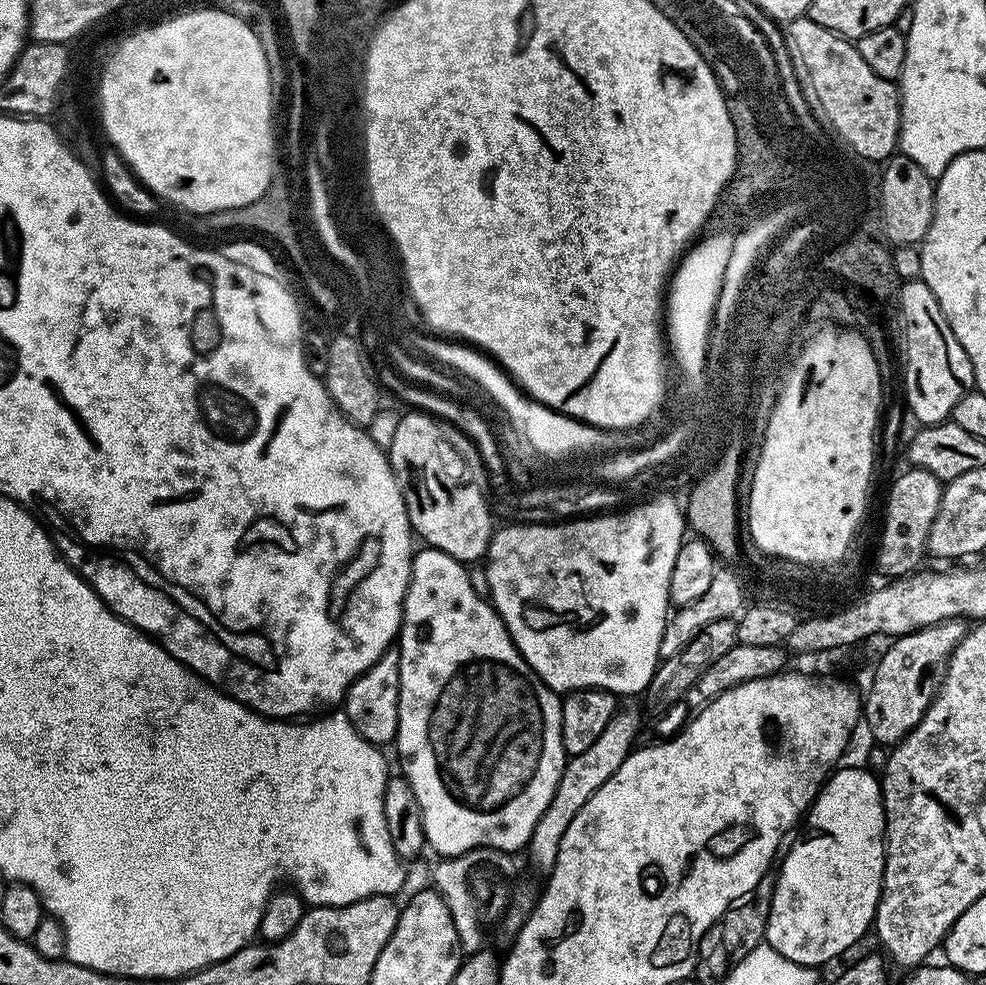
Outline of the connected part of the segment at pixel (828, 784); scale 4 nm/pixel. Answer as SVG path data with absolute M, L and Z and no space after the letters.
M837 767L824 781L806 813L804 840L796 840L779 861L775 888L765 923L763 939L790 962L819 969L848 952L864 935L869 935L880 901L880 883L884 881L884 798L882 784L867 767Z

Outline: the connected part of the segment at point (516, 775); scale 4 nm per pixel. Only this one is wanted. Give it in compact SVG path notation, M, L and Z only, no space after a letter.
M424 546L421 549L412 558L412 581L408 583L408 592L404 596L404 619L400 622L400 705L394 749L400 755L400 764L404 767L401 768L402 774L414 790L414 798L418 798L418 806L422 806L427 847L433 848L437 857L461 856L475 848L492 848L495 852L516 854L519 848L521 851L527 845L534 826L538 826L538 818L542 818L542 810L546 810L546 806L550 806L550 798L554 798L558 778L562 778L566 759L562 746L562 700L553 688L540 681L526 658L522 658L500 615L483 595L480 597L476 593L476 588L464 569L467 567L437 548Z

